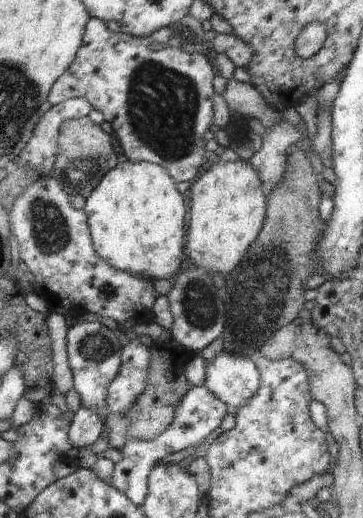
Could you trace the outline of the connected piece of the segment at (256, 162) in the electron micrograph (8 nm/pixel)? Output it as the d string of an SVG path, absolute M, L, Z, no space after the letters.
M283 120L277 125L274 124L270 129L266 130L265 136L262 137L262 149L249 158L248 162L258 173L267 194L271 192L272 188L278 186L284 176L286 150L298 140L308 138L304 125L303 129L303 132L298 132L296 128Z

